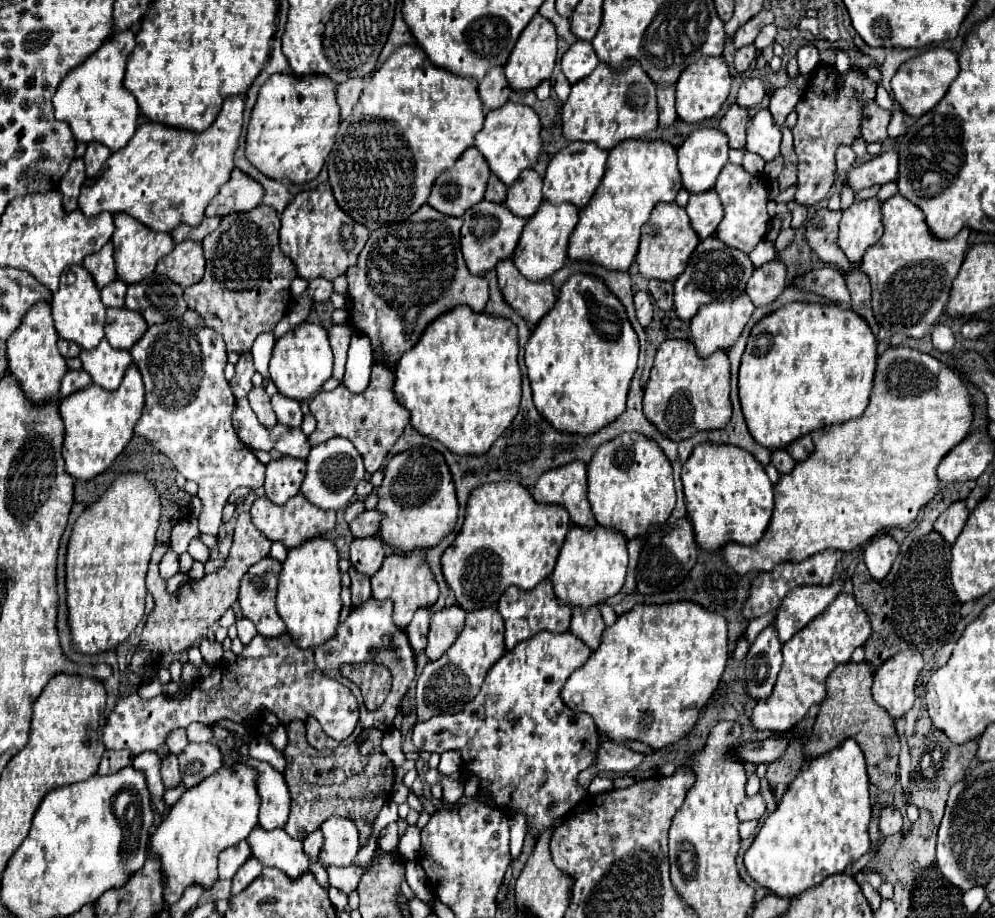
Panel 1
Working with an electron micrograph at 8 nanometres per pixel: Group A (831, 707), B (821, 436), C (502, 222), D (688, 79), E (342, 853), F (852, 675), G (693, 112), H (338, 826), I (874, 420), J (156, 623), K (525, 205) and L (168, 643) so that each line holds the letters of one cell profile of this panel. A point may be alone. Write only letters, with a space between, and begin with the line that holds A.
A F
B I
C
D G
E H
J L
K

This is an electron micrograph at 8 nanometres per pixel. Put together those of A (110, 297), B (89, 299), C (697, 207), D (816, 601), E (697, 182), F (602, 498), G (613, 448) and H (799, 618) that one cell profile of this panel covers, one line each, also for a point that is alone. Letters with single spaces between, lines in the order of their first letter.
A
B
C
D H
E
F G

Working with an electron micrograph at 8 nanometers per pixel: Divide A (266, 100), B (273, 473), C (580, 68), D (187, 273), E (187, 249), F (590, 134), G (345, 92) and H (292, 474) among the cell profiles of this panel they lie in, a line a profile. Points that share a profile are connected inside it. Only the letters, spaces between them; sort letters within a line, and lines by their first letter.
A
B H
C
D E
F
G

